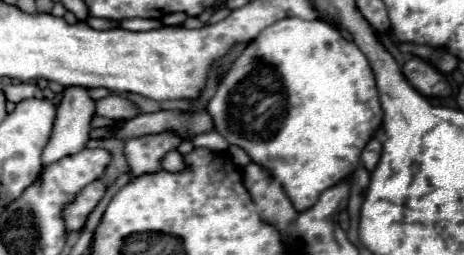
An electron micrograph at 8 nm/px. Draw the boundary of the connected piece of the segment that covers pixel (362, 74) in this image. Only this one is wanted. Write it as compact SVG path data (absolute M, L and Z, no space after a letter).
M287 17L265 27L257 39L245 47L221 79L207 111L215 131L219 131L227 143L241 147L253 163L267 171L273 181L283 187L299 213L313 207L325 189L341 183L355 171L363 147L383 123L383 111L367 57L333 25L299 17Z

